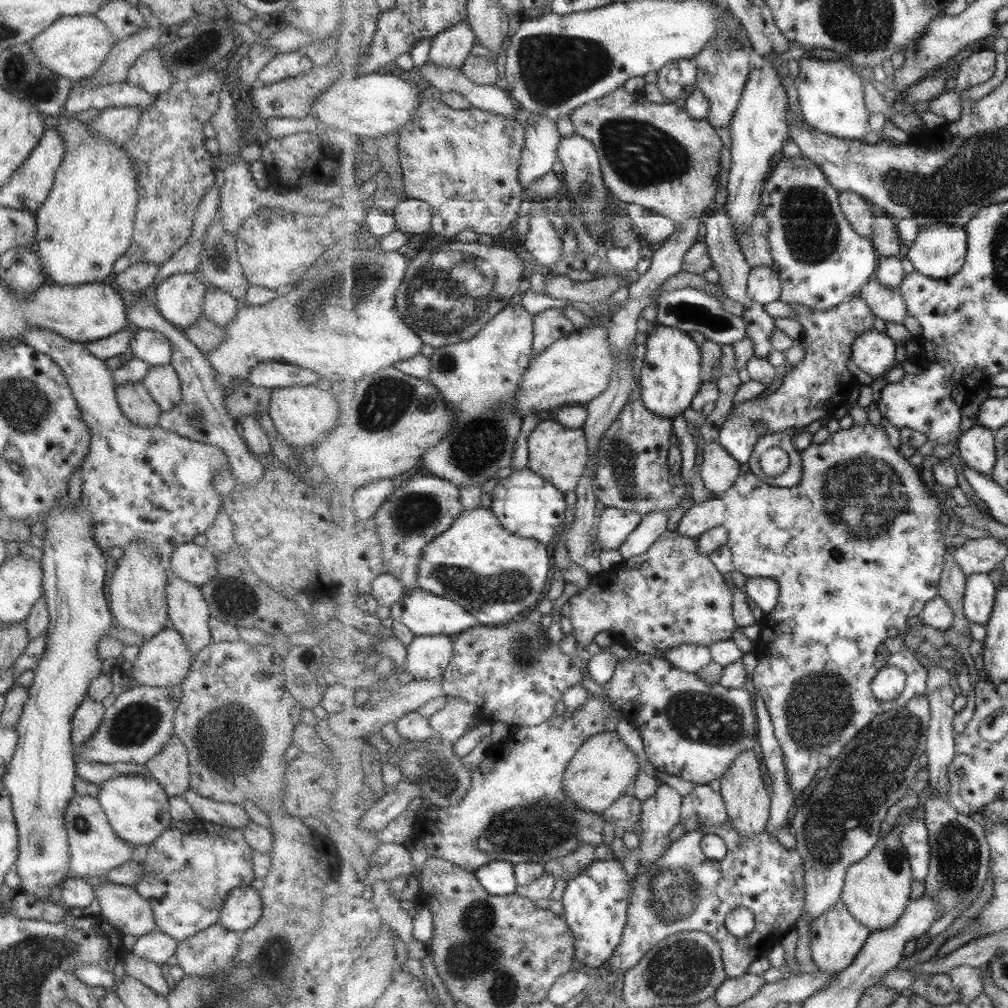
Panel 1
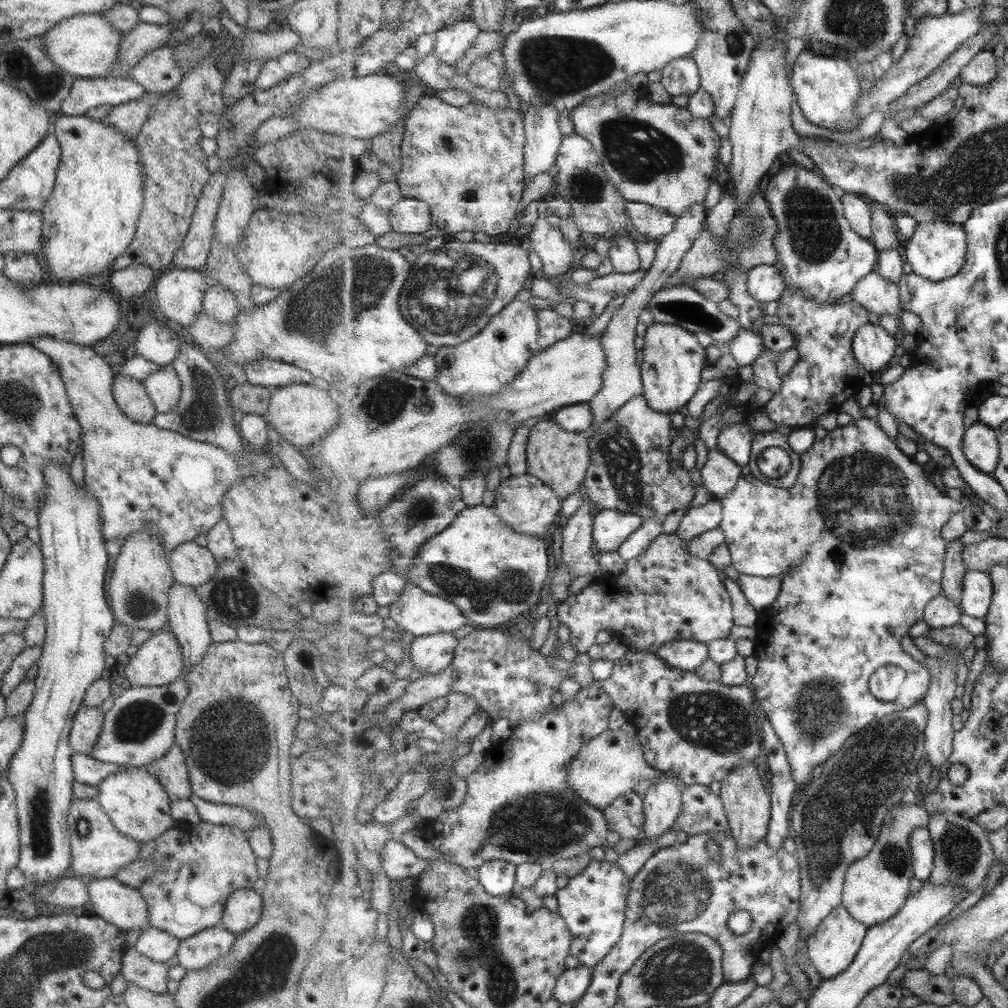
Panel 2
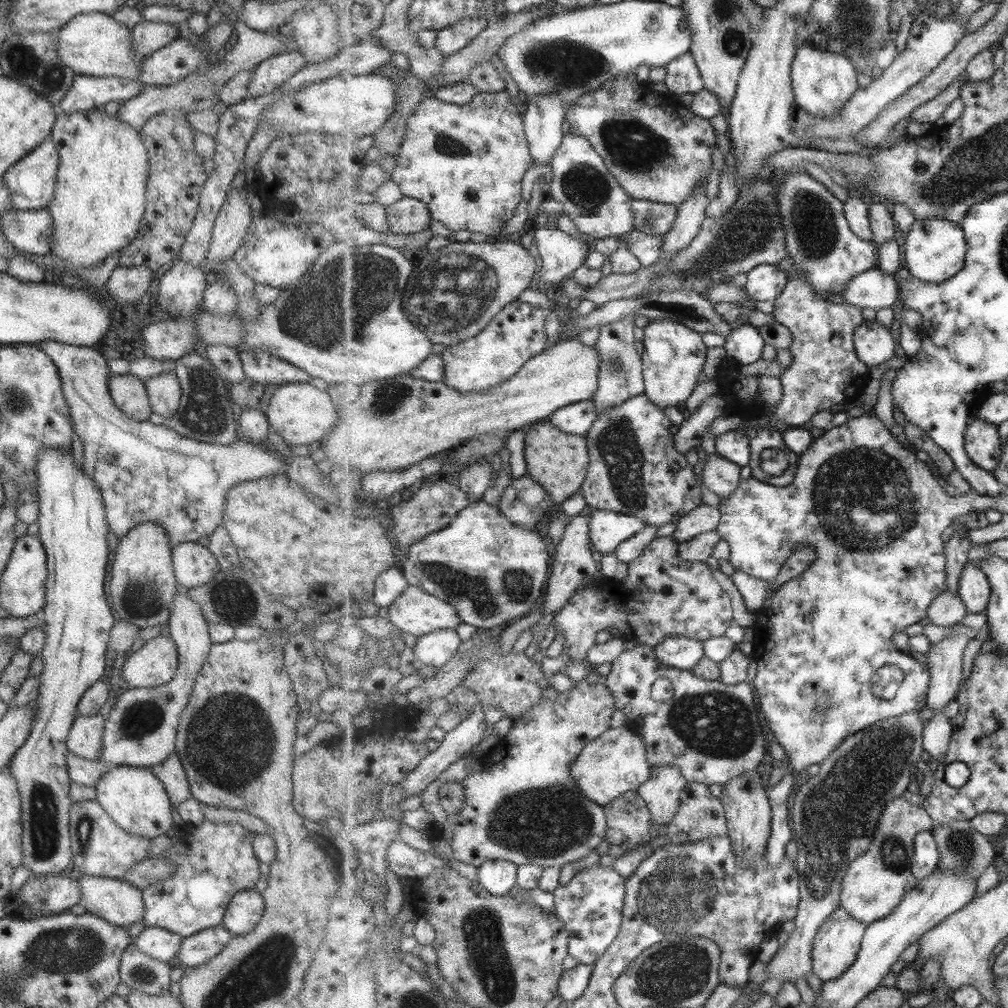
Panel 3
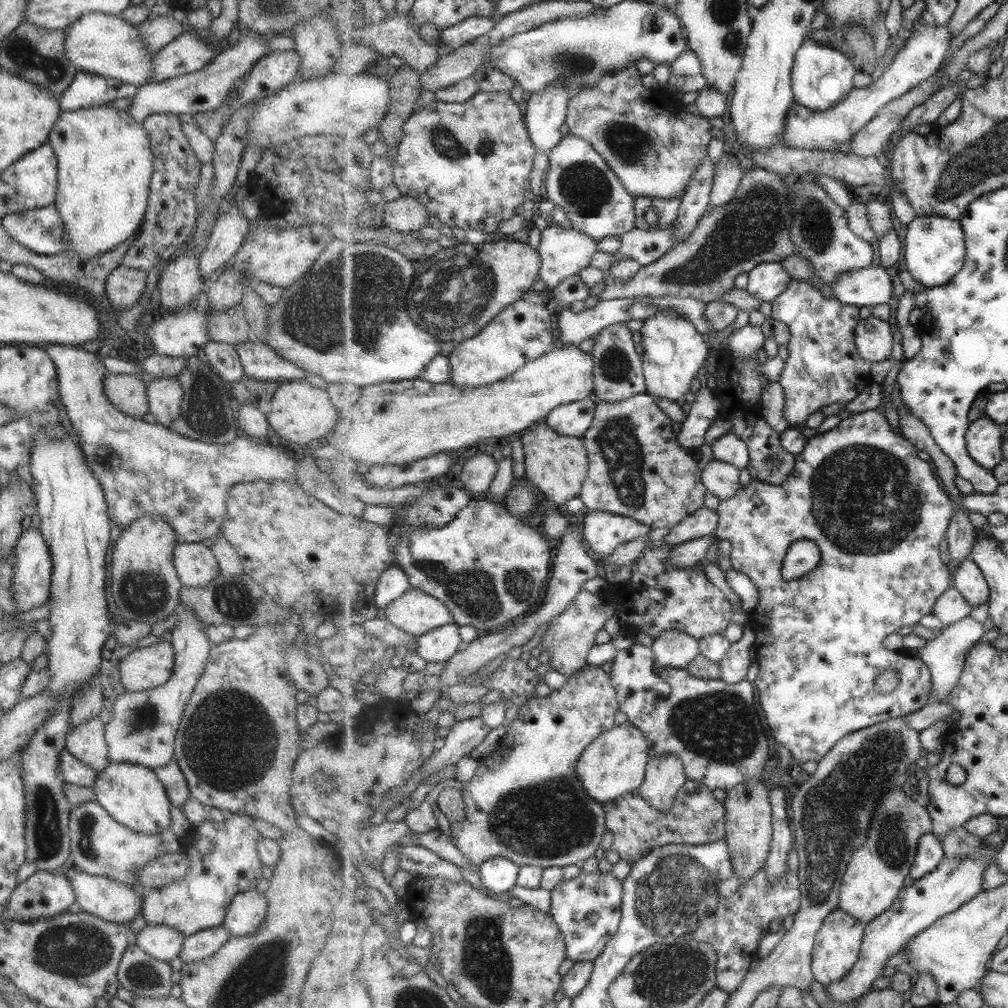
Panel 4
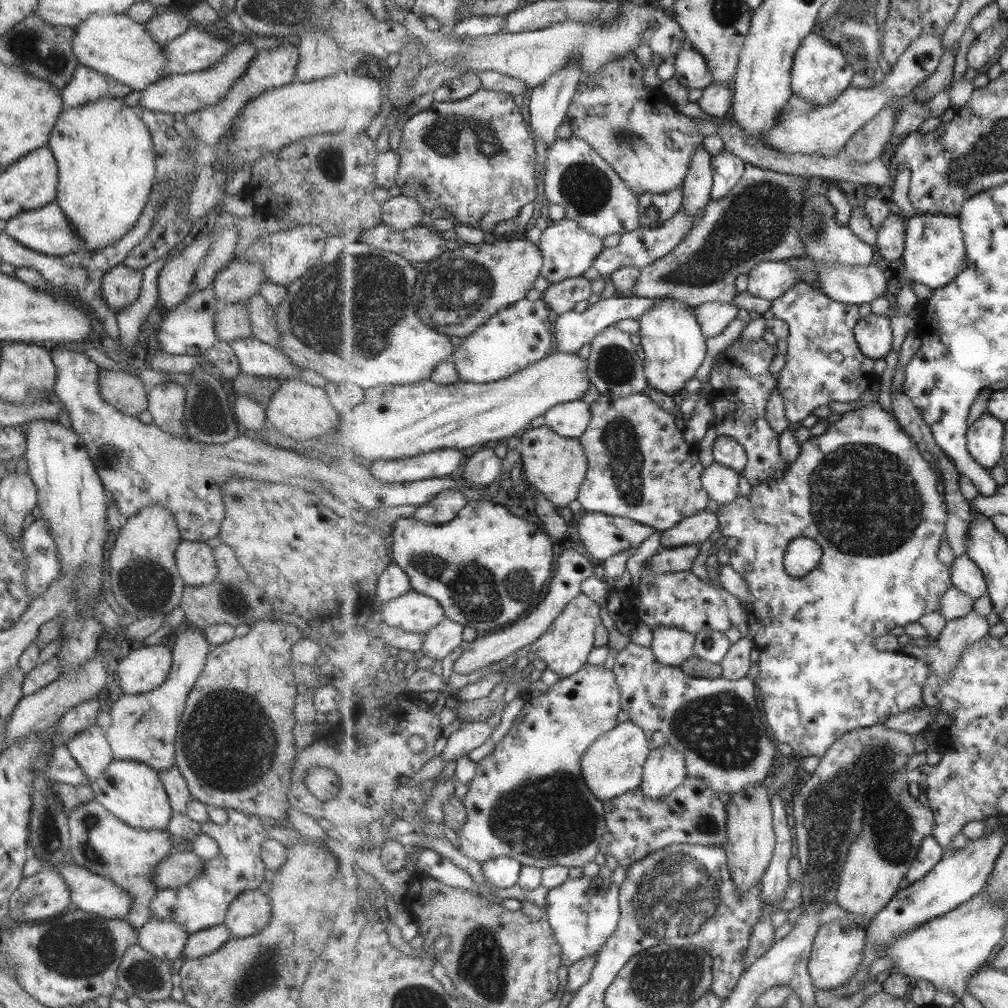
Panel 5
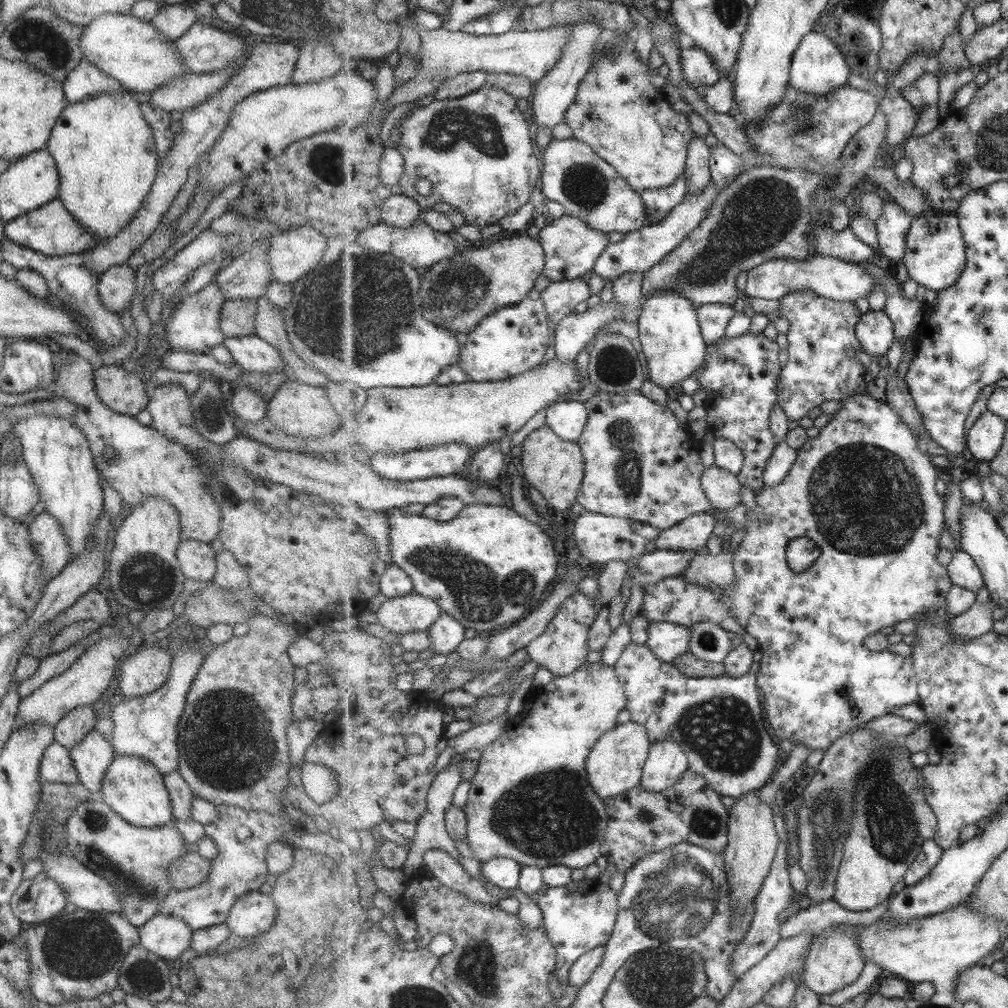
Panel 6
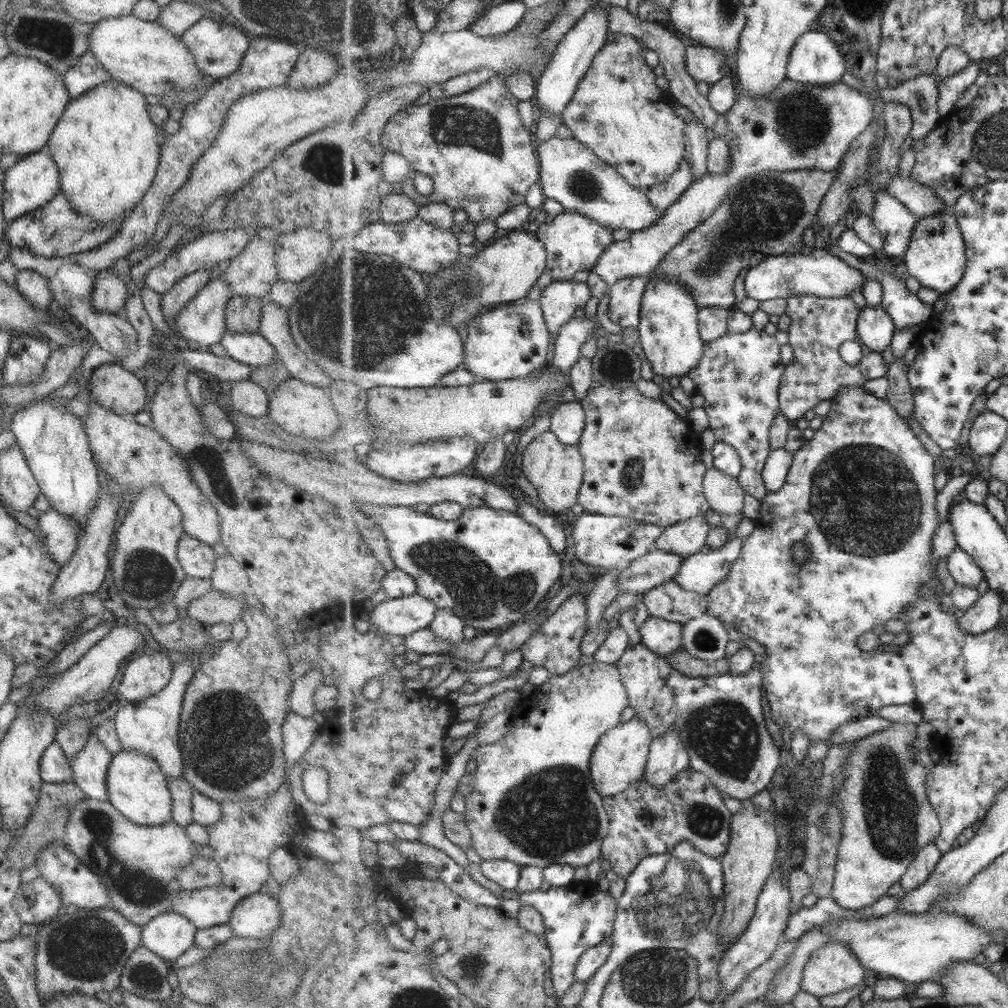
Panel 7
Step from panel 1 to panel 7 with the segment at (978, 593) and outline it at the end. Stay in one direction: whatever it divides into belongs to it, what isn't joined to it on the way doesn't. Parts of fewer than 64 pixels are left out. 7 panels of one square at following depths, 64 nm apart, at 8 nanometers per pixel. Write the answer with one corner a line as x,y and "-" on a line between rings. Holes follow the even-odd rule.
959,546
948,557
947,570
957,585
965,585
976,589
981,580
986,580
984,570
973,560
973,556
970,556

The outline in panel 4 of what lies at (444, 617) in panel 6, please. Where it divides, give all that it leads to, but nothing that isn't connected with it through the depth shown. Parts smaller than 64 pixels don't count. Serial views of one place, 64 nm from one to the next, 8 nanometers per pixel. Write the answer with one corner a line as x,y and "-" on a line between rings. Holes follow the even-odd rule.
448,625
431,630
425,635
417,637
418,647
415,653
426,662
444,664
459,652
462,646
459,636
459,625

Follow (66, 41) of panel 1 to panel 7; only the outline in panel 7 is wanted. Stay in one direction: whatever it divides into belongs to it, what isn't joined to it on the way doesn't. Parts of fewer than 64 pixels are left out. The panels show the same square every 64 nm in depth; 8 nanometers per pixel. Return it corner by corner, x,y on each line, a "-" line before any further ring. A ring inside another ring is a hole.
132,14
118,16
117,18
102,18
95,22
95,26
89,35
87,53
95,57
99,65
111,78
123,82
125,86
138,90
141,94
171,94
172,92
185,92
195,87
203,87
209,78
203,72
197,70
195,60
191,52
185,48
183,39
175,36
173,32
161,26
157,21
141,20

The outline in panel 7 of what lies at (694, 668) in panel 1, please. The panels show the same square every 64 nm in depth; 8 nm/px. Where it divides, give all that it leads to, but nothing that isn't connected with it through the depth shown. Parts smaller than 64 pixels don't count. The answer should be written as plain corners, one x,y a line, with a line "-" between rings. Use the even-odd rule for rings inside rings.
649,616
639,628
641,643
666,659
673,651
683,649
683,625
681,622

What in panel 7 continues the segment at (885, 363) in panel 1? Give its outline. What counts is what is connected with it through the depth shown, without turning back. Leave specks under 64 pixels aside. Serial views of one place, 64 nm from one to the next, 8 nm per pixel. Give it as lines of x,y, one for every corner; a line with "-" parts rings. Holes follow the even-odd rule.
865,306
858,322
858,333
862,338
859,343
880,353
890,346
895,333
898,332
893,318
883,306

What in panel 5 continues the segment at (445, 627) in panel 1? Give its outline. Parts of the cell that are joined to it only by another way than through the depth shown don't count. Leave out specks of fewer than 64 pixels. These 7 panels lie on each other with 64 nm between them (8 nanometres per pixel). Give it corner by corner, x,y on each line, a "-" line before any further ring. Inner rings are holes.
414,590
378,606
373,613
389,626
414,633
426,633
446,617
437,600

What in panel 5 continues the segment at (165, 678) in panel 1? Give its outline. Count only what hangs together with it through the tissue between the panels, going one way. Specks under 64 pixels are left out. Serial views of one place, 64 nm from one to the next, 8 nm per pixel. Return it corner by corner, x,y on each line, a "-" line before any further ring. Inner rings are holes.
168,640
157,645
133,646
118,662
118,685
124,694
141,694
159,686
172,664

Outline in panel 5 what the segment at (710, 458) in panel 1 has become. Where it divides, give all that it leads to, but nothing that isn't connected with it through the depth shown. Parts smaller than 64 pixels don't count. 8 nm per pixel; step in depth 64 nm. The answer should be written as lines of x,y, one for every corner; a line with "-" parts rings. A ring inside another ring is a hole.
714,461
702,474
702,485
719,506
735,502
740,496
740,472

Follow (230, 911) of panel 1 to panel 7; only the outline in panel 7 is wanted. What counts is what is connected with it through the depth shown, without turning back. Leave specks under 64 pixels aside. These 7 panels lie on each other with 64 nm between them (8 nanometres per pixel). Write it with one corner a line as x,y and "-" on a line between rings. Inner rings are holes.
255,892
232,908
227,924
239,938
268,938
280,925
279,901
272,894

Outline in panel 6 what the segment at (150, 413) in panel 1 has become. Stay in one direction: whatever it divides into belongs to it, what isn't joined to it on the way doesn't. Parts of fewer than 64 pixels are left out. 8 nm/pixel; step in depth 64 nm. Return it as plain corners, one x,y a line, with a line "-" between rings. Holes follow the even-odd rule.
101,364
94,366
92,373
97,398
107,408
132,417
146,408
148,398
143,389
144,381
135,370

